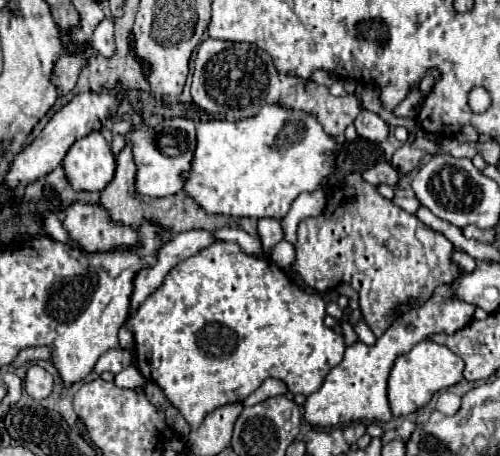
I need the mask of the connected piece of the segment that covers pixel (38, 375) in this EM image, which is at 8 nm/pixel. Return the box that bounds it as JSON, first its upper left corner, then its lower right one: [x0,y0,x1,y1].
[25,364,53,400]

